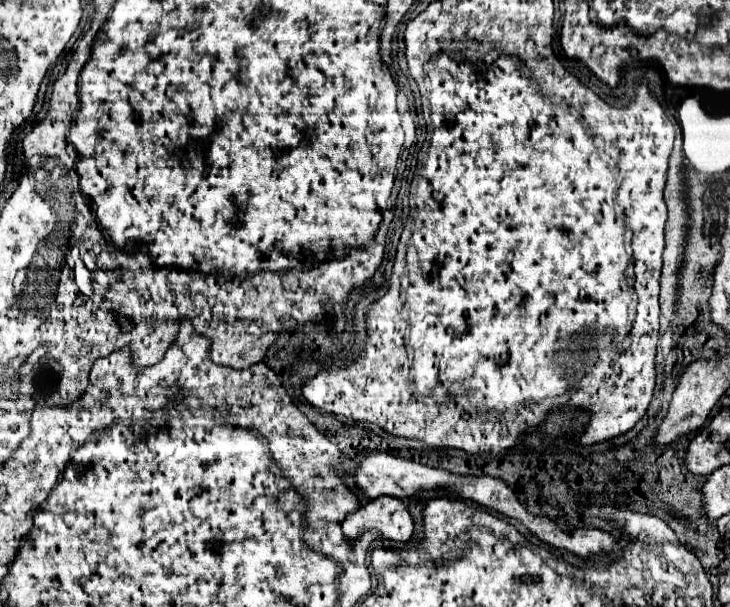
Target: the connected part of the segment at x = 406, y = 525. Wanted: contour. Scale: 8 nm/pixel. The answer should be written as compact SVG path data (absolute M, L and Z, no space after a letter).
M383 495L349 513L343 521L343 533L349 541L355 541L365 529L377 529L391 541L409 543L415 533L415 521L401 499Z

